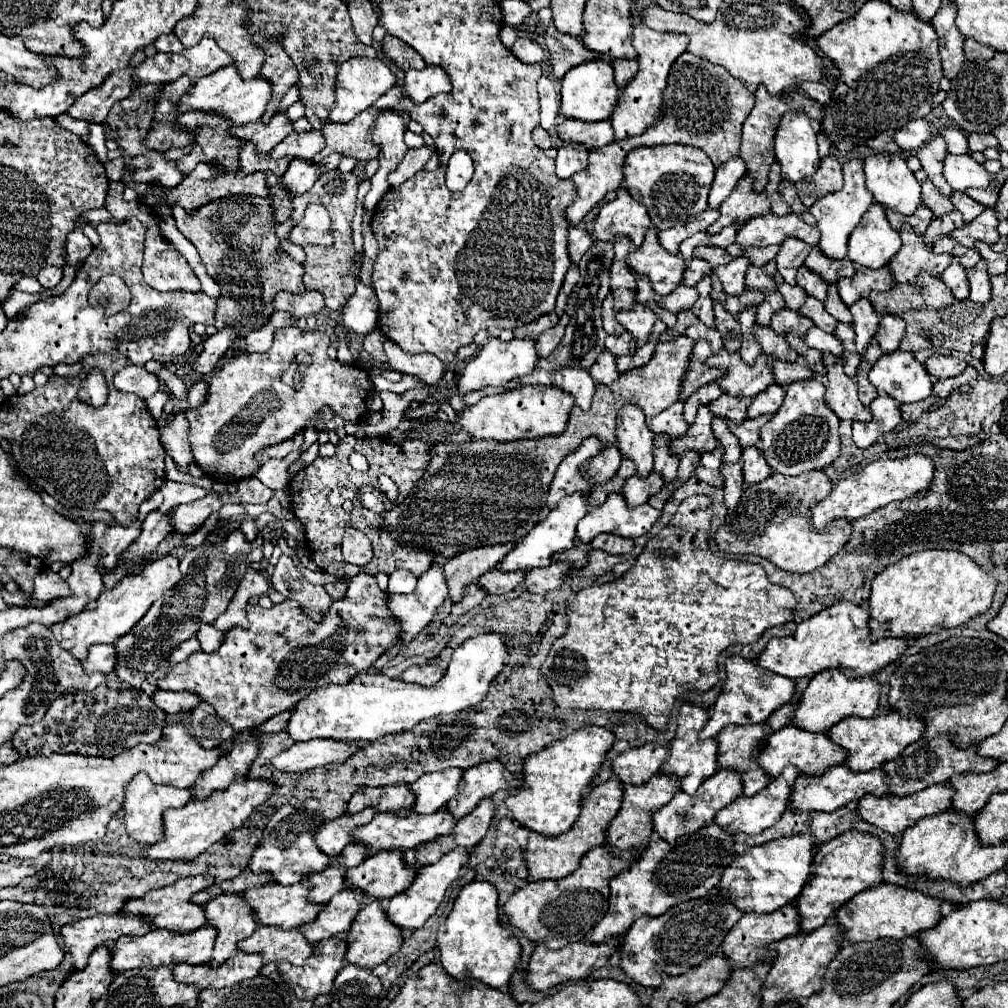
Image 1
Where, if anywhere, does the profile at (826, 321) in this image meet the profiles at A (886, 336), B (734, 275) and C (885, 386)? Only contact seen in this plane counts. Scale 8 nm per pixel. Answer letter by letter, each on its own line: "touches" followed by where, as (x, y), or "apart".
A: apart
B: apart
C: apart

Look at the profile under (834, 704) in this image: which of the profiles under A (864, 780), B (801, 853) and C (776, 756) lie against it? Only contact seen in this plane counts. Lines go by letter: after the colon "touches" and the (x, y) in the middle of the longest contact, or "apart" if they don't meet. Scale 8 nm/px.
A: apart
B: apart
C: touches (805, 730)

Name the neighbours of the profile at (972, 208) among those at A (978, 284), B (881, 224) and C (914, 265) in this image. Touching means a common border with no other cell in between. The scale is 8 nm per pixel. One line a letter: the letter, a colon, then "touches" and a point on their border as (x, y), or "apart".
A: apart
B: apart
C: apart

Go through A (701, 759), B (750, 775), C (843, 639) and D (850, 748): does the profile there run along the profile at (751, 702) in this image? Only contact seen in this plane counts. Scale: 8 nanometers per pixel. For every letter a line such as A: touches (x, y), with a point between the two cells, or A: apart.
A: touches (702, 729)
B: touches (738, 724)
C: touches (773, 672)
D: apart

